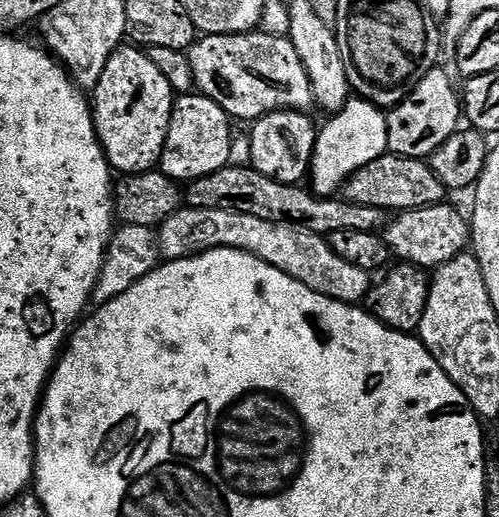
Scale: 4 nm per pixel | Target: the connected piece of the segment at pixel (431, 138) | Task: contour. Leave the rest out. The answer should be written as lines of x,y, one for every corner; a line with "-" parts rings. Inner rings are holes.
434,68
415,84
415,88
399,105
387,114
389,127
389,150
399,158
428,159
462,125
461,98
453,82
441,71

